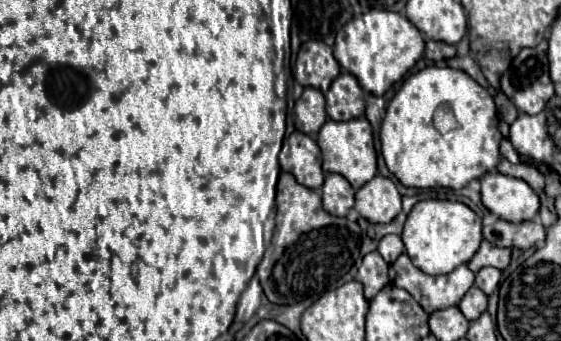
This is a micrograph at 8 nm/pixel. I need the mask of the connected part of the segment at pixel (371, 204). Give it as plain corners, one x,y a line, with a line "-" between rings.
375,175
355,193
355,209
371,223
391,223
401,211
401,195
391,179

